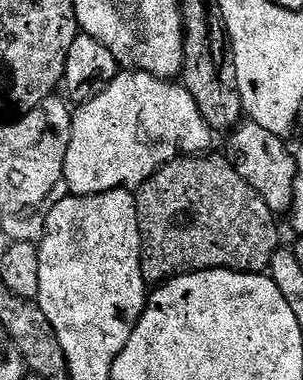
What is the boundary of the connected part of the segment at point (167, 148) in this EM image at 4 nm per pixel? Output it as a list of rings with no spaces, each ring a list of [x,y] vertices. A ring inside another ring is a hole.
[[[137,71],[119,72],[118,78],[91,101],[83,101],[73,110],[71,142],[64,159],[63,178],[76,197],[91,197],[113,189],[141,187],[162,165],[183,155],[202,155],[212,138],[195,99],[182,83]]]

